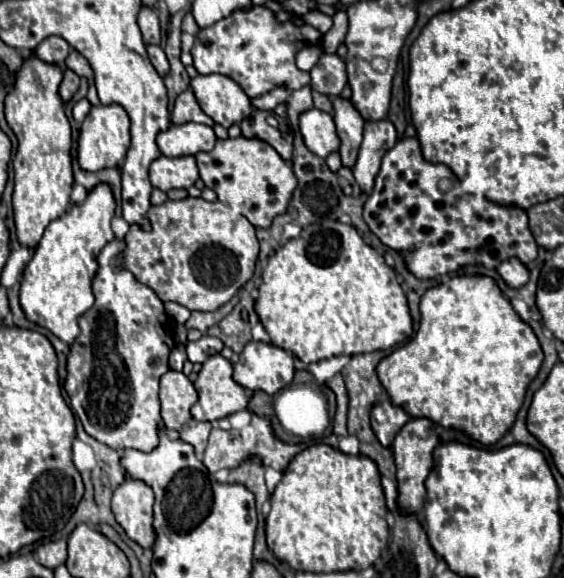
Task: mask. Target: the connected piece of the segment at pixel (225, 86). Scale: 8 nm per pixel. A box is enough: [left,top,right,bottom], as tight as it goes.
[191,75,253,129]

